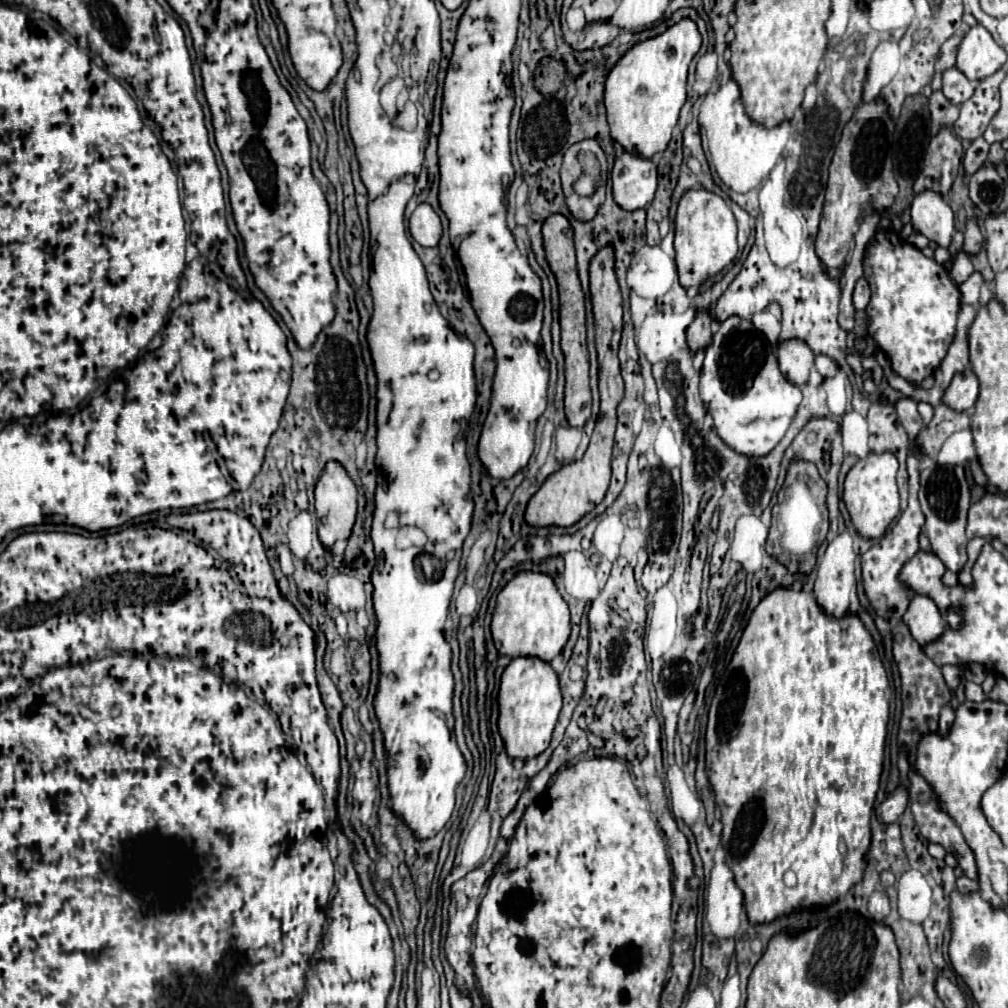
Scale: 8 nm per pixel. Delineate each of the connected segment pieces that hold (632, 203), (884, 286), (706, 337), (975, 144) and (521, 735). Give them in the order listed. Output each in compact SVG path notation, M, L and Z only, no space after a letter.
M623 152L613 166L613 200L623 210L645 208L657 190L657 166L651 160Z
M879 230L865 250L865 280L871 286L871 302L867 306L867 330L869 336L881 346L881 350L891 360L893 370L911 384L921 384L927 376L931 376L943 356L947 354L953 338L955 338L955 324L961 306L961 294L957 284L951 280L945 266L937 264L933 258L923 256L923 252L909 242L903 242L891 230Z
M699 312L693 320L693 324L687 328L687 346L689 350L695 354L699 350L705 350L707 346L711 346L711 318L709 318L709 312Z
M977 138L971 142L971 146L967 148L967 152L963 156L965 178L973 176L983 166L983 162L987 160L987 154L989 154L989 144L983 138Z
M513 658L505 668L499 686L499 734L511 760L539 756L551 742L551 732L561 712L561 688L553 668L539 658Z

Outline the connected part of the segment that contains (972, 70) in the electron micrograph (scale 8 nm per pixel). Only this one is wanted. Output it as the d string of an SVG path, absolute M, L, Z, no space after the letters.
M975 24L963 36L957 50L957 70L961 70L969 80L983 80L995 74L1007 60L1005 50L993 40L993 36Z

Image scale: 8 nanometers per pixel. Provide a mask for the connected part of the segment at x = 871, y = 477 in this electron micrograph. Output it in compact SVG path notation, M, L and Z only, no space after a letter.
M871 452L867 458L859 460L845 478L843 502L857 534L865 540L881 538L887 526L899 516L899 492L897 492L895 474L897 474L897 458L893 454Z

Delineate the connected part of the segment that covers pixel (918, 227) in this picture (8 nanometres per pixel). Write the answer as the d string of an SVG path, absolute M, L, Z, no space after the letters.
M921 192L911 204L911 224L915 232L927 236L939 246L949 246L955 232L955 216L949 204L937 192Z

